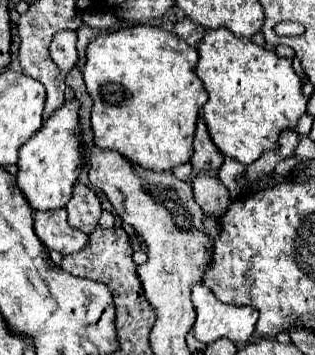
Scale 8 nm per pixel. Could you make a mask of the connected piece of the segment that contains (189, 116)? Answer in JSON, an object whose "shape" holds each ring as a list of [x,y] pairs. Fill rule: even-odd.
{"shape":[[[135,26],[109,32],[91,42],[87,48],[83,80],[93,98],[93,142],[103,150],[119,152],[133,164],[155,172],[165,172],[189,162],[193,156],[193,138],[199,110],[207,102],[203,82],[195,74],[197,58],[197,48],[189,46],[183,38],[163,28],[151,26]]]}

